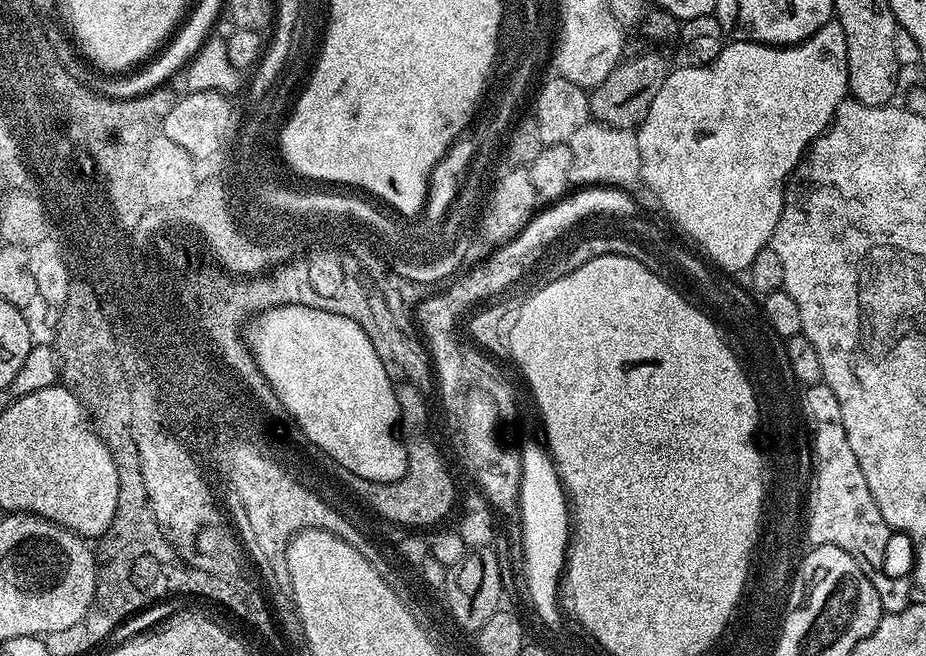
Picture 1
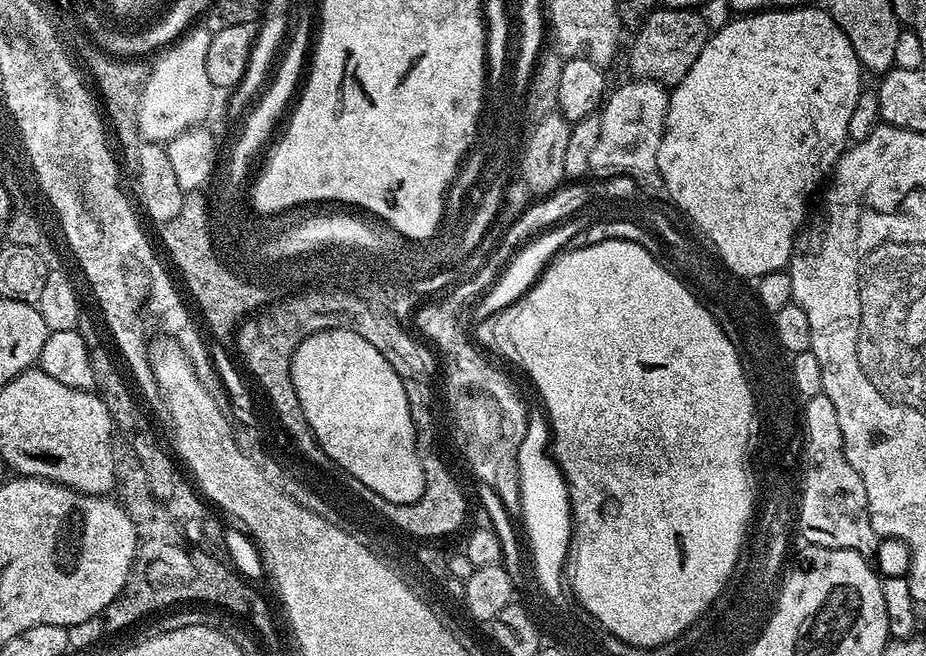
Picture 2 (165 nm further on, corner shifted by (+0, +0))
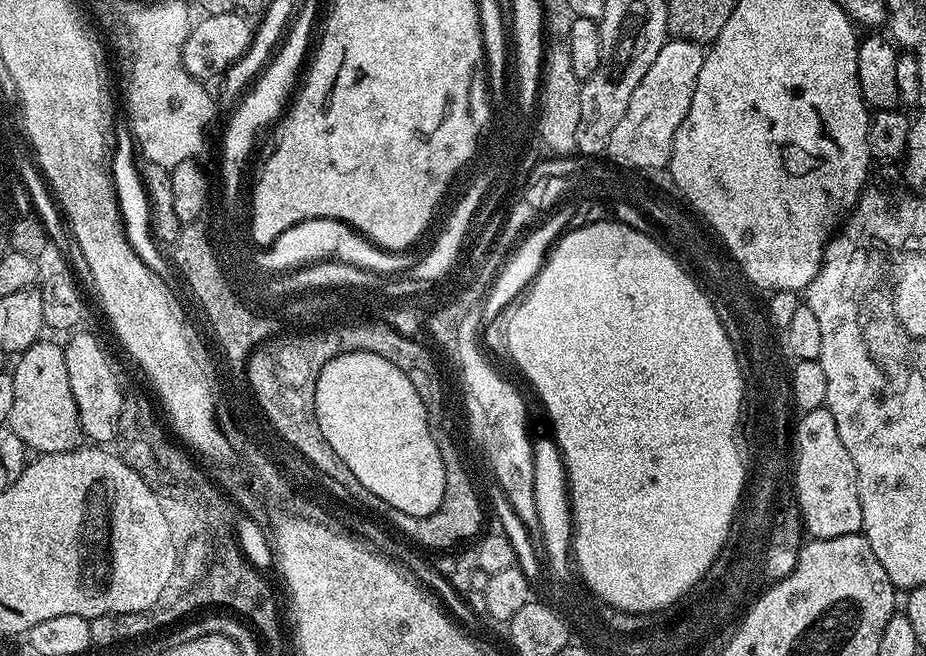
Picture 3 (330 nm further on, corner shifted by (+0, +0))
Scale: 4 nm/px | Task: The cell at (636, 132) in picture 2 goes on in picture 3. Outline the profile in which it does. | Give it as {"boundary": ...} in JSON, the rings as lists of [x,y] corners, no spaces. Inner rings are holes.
{"boundary":[[[665,40],[662,50],[658,50],[658,58],[654,58],[650,70],[646,70],[642,82],[634,86],[634,95],[630,97],[630,106],[626,106],[626,114],[622,114],[614,134],[610,134],[606,156],[613,165],[620,164],[621,169],[628,170],[631,164],[663,163],[676,123],[690,110],[690,102],[694,102],[694,86],[698,86],[704,54],[705,49],[693,40]]]}

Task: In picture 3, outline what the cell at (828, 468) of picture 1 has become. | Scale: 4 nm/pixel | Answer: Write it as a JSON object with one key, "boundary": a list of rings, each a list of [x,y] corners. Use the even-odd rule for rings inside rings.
{"boundary":[[[826,406],[805,412],[799,418],[794,424],[794,471],[803,527],[809,537],[818,540],[855,536],[864,526],[862,502],[858,498],[858,470],[854,470],[854,458],[850,458],[846,446],[842,446],[842,438],[838,438],[838,422],[834,422],[834,414]]]}

